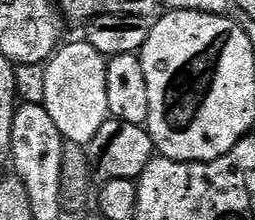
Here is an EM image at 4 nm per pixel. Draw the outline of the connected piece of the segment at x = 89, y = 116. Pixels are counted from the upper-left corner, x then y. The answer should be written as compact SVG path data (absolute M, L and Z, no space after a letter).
M86 42L67 44L47 61L43 69L45 72L42 103L50 118L54 118L54 126L58 126L69 145L87 146L91 144L94 134L98 134L98 130L102 130L102 126L110 118L106 102L108 60Z

